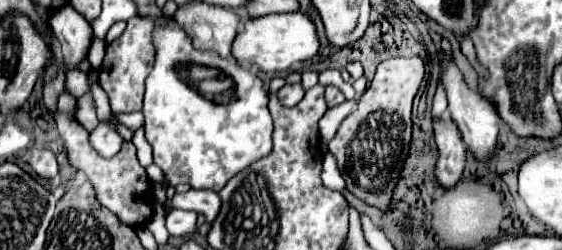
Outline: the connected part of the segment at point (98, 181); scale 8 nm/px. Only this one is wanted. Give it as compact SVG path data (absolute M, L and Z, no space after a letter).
M53 62L43 72L43 78L45 78L45 86L43 86L45 106L51 110L51 114L57 120L57 128L59 128L59 134L63 138L63 146L67 148L69 162L77 170L83 170L87 174L87 178L93 182L95 190L97 190L99 202L105 208L109 208L111 212L115 212L125 224L129 224L129 226L141 226L141 224L149 222L149 218L153 214L153 208L151 208L151 188L153 188L153 182L147 178L145 168L139 164L139 160L135 156L133 142L125 142L123 148L121 148L121 152L119 152L119 156L115 156L115 158L104 158L100 156L95 152L95 148L91 148L89 134L77 122L71 122L71 118L65 116L65 114L57 114L55 102L57 102L57 94L63 92L63 82L65 82L63 68L55 76L55 62Z

